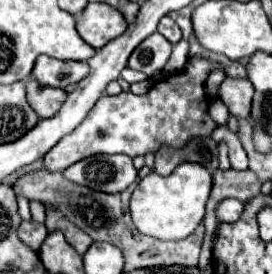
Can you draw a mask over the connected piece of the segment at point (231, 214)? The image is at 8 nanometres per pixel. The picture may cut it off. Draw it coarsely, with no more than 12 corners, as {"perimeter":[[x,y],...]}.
{"perimeter":[[223,199],[217,207],[219,223],[233,223],[243,213],[243,203]]}

